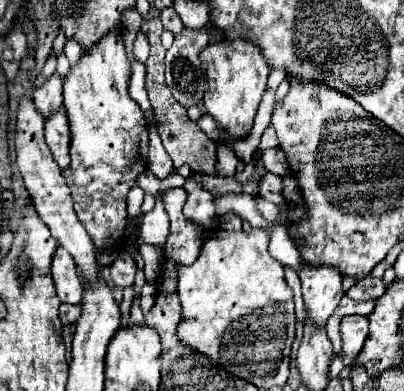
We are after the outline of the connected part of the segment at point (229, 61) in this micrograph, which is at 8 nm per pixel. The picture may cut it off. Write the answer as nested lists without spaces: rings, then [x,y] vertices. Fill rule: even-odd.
[[[234,39],[234,41],[218,41],[200,51],[200,61],[204,71],[208,73],[208,91],[204,95],[204,107],[208,115],[212,115],[230,135],[228,145],[240,141],[246,133],[250,133],[254,115],[258,111],[262,93],[266,89],[266,79],[270,73],[270,65],[264,59],[260,47],[256,47],[250,39]]]

